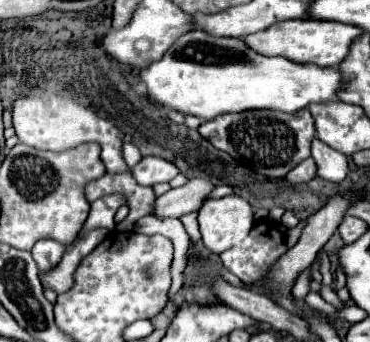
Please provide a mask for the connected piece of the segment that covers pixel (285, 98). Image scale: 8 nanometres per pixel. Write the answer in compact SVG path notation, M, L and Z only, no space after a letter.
M203 31L183 35L161 61L141 71L141 79L155 103L169 105L185 115L191 113L203 121L247 109L295 113L311 103L339 101L337 91L343 85L343 75L335 67L301 65L287 57L265 57L239 37L215 37Z

